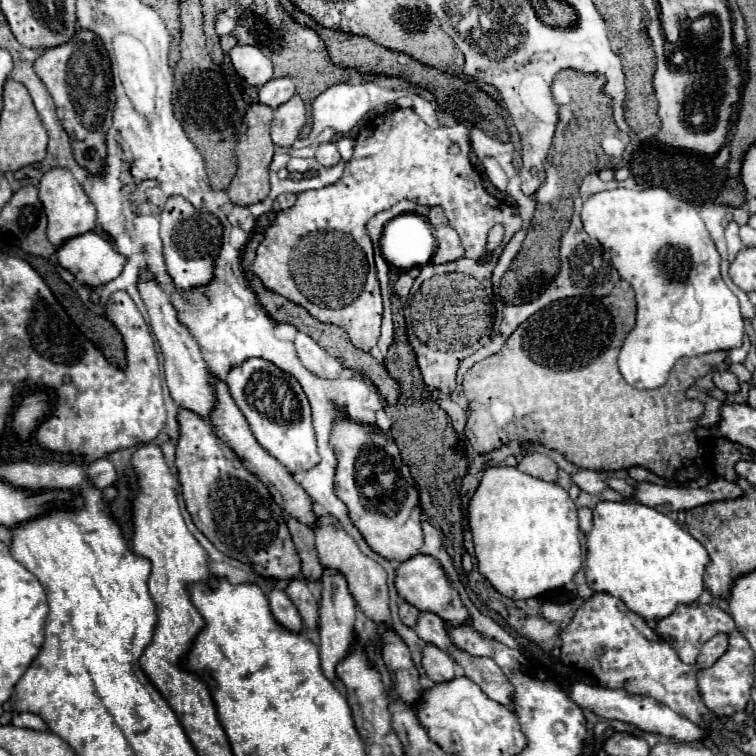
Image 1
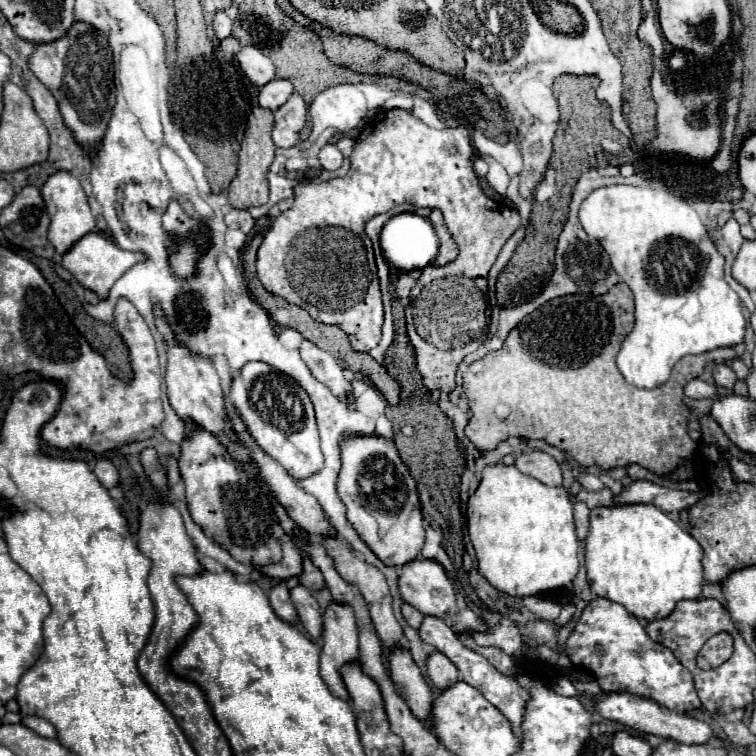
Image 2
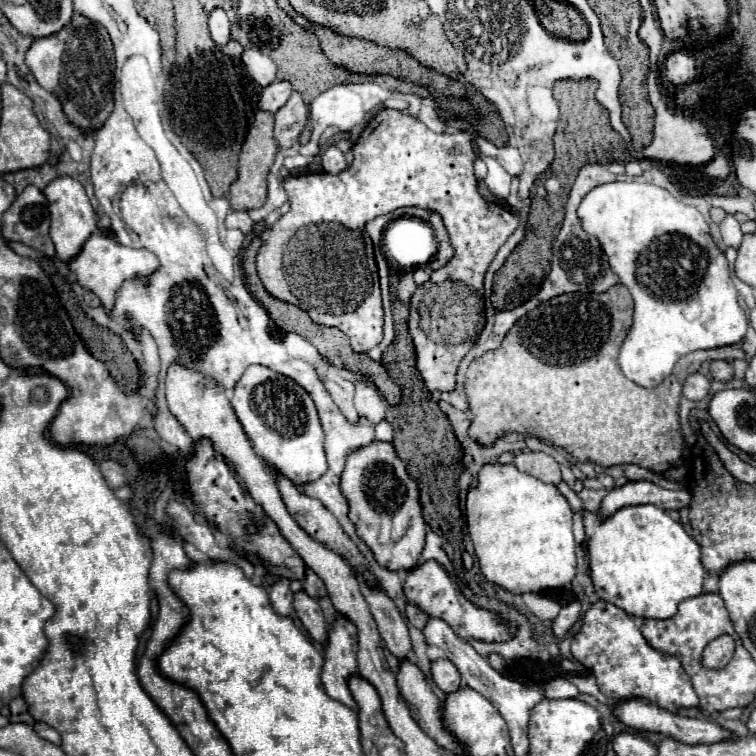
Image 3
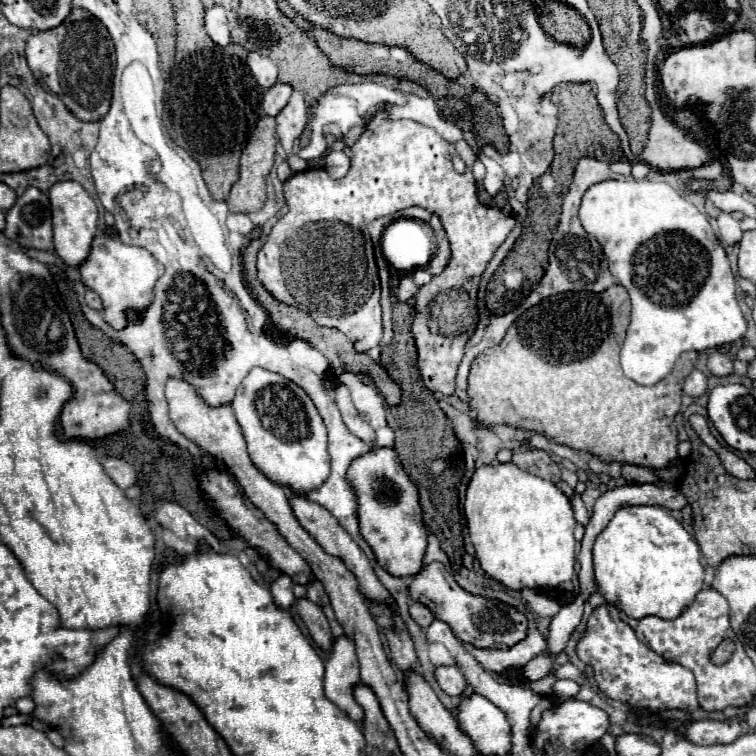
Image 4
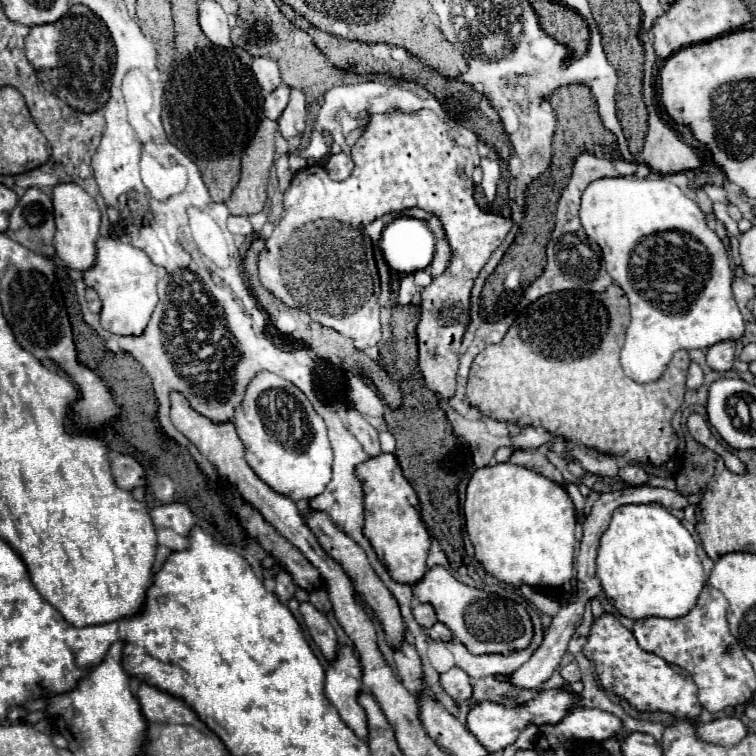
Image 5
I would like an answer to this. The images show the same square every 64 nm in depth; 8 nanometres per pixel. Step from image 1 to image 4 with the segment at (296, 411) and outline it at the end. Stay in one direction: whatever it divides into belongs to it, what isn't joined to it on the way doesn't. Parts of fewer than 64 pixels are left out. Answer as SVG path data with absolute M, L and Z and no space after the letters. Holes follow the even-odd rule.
M254 368L238 388L232 410L244 432L252 462L268 480L276 480L282 488L292 488L298 496L318 490L326 482L330 474L326 426L300 386L270 370Z

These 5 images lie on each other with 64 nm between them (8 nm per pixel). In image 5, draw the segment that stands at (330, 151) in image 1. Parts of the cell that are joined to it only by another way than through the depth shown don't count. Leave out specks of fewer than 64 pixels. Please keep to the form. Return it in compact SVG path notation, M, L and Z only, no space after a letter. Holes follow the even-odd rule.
M342 152L340 154L332 154L328 158L328 162L326 162L326 170L328 170L332 180L346 180L354 170L354 162L352 162L350 156L346 156Z

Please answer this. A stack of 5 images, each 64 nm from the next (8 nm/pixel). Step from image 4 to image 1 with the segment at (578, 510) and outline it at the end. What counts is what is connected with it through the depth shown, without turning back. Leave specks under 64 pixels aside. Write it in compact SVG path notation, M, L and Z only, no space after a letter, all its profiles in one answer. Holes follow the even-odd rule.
M598 502L594 512L594 528L586 536L586 584L594 592L606 592L620 598L632 612L648 622L656 622L674 612L678 604L692 604L704 590L704 568L710 562L704 546L680 528L666 514L638 502Z

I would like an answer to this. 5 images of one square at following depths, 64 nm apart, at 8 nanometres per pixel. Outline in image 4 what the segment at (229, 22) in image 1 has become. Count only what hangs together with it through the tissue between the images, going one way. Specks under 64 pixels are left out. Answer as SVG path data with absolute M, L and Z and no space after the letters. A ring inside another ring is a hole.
M212 6L206 10L204 16L204 26L208 36L218 44L218 46L228 46L230 44L230 32L228 32L228 20L226 20L226 10L220 6Z

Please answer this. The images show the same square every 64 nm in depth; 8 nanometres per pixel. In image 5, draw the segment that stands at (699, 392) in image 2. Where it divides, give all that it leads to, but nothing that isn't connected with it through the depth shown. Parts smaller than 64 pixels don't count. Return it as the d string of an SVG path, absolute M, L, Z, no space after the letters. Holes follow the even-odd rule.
M692 360L690 362L690 370L688 370L688 380L686 380L686 386L688 388L692 388L692 390L696 390L700 384L702 384L702 368Z

